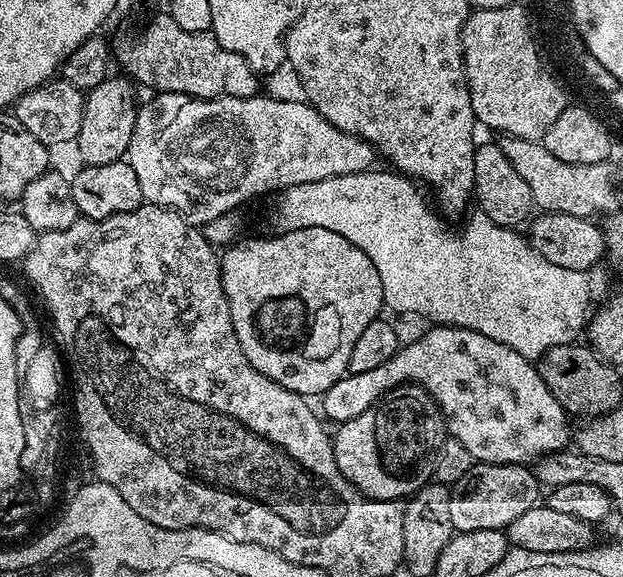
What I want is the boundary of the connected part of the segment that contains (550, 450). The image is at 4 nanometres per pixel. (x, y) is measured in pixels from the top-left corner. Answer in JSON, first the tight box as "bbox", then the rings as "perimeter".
{"bbox":[321,324,572,466],"perimeter":[[[435,324],[423,337],[407,345],[405,342],[392,355],[392,359],[376,367],[376,371],[347,372],[327,393],[321,394],[321,412],[327,418],[330,416],[334,423],[351,421],[356,419],[356,415],[364,415],[364,411],[373,409],[390,390],[407,383],[420,385],[428,391],[446,419],[447,434],[460,439],[475,462],[529,466],[539,458],[562,452],[571,444],[572,425],[569,425],[568,414],[560,407],[560,403],[556,403],[556,395],[548,391],[544,379],[540,379],[535,362],[529,361],[524,355],[516,355],[512,347],[504,347],[504,343],[496,343],[496,339],[488,339],[488,335],[455,325]]]}

